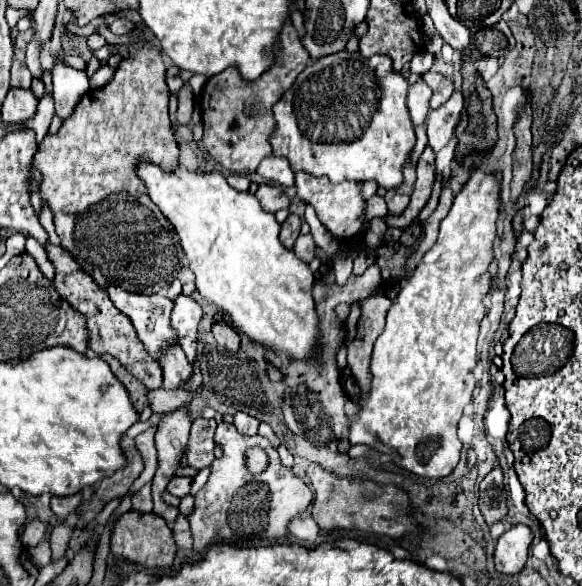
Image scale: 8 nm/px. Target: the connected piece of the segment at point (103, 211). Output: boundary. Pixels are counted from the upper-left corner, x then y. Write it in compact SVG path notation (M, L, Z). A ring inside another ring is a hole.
M146 42L142 48L132 46L130 56L120 62L114 78L104 88L84 94L72 118L64 120L56 134L46 134L32 160L32 168L42 172L44 180L40 184L40 194L54 212L54 224L62 248L66 248L102 288L114 284L140 294L158 294L172 284L178 270L186 264L172 226L168 226L164 214L160 214L156 204L144 194L144 184L140 184L140 178L134 174L136 158L148 158L166 170L172 170L178 164L178 142L168 120L170 92L164 74L162 52L154 42Z

